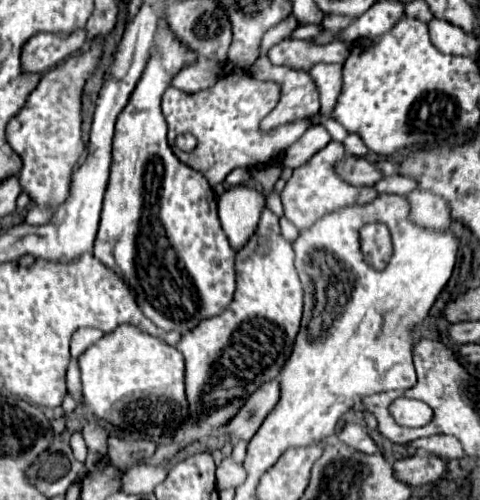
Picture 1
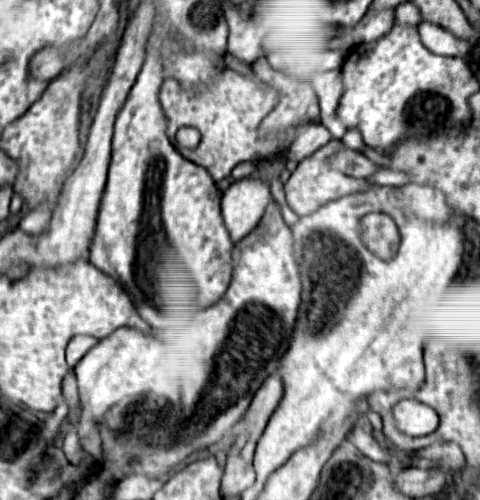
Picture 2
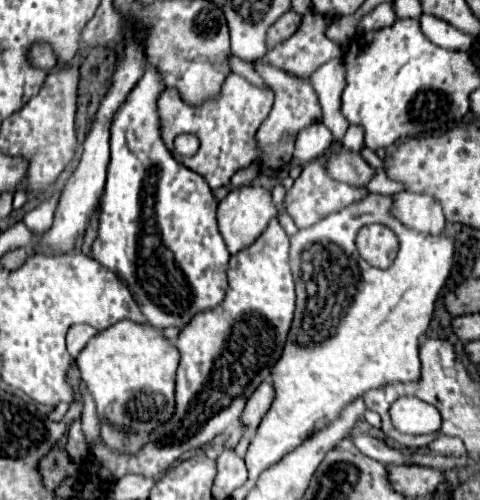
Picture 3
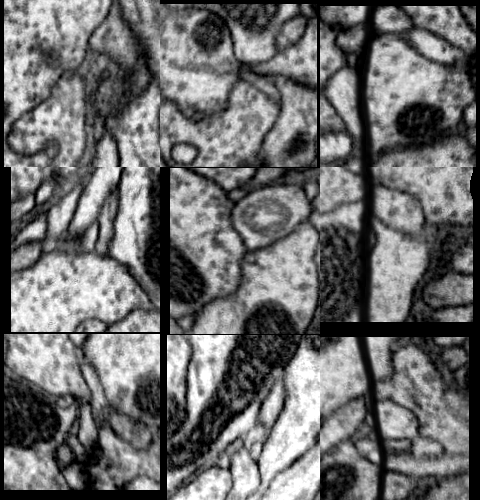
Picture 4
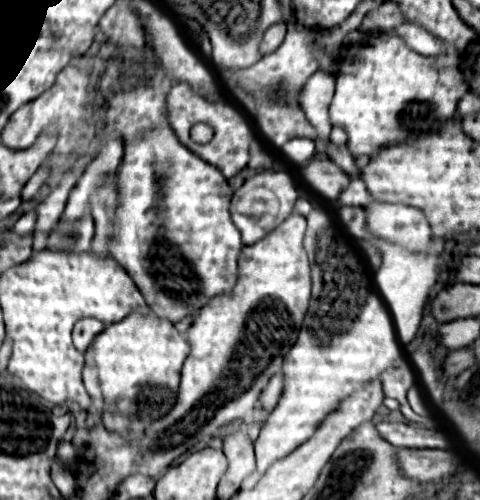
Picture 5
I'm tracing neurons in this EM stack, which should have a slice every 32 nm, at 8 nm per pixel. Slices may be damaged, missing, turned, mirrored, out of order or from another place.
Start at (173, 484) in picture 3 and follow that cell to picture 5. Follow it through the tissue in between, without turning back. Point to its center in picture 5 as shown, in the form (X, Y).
(187, 493)

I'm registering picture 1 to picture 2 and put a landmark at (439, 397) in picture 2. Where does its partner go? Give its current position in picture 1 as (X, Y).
(431, 393)

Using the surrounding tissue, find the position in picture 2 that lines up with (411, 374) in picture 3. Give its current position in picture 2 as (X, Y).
(413, 375)

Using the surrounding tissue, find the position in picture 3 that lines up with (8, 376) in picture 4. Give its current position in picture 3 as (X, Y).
(4, 386)

